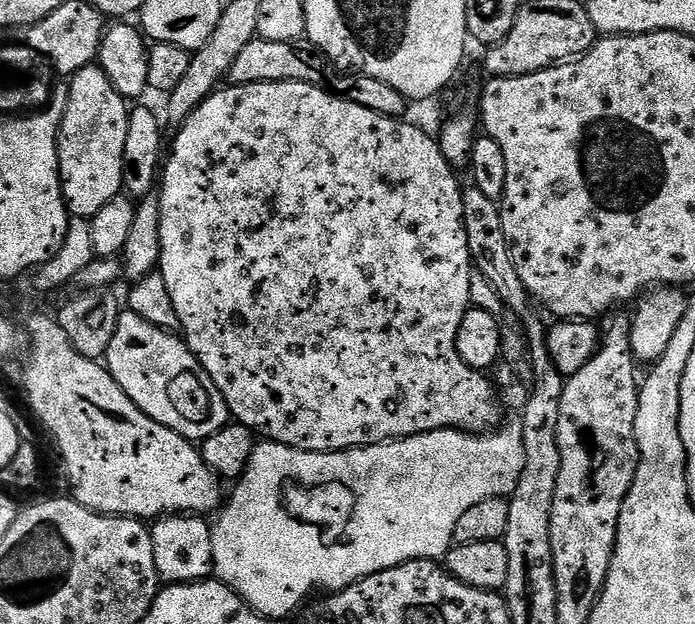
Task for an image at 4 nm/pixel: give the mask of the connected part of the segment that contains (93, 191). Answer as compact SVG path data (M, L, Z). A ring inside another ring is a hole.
M89 66L78 70L70 77L67 84L68 101L66 102L64 117L60 123L60 135L58 137L60 146L60 189L64 192L64 202L72 216L91 218L94 214L98 214L98 210L102 210L102 206L106 206L106 202L110 202L115 196L121 195L124 186L124 151L126 150L126 126L128 125L130 104L129 101L118 94L118 90L114 90L110 78L106 78L106 74L98 66Z

